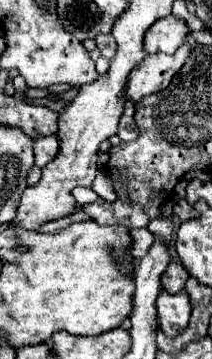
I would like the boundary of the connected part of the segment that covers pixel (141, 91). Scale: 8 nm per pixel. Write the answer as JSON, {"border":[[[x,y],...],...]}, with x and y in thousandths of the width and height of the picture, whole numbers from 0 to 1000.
{"border":[[[873,114],[816,153],[693,153],[675,181],[618,198],[599,237],[599,276],[656,281],[703,259],[778,248],[807,231],[816,209],[863,187],[901,142],[910,142],[901,120]]]}

